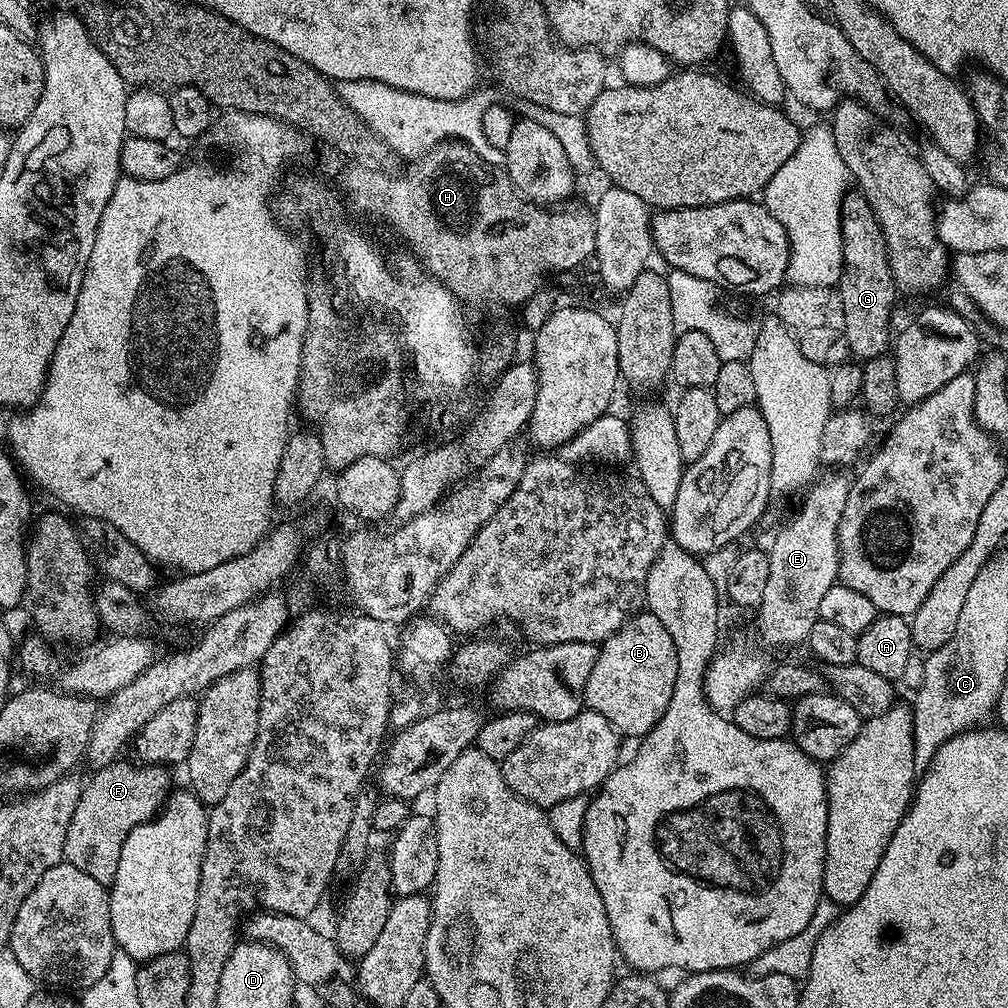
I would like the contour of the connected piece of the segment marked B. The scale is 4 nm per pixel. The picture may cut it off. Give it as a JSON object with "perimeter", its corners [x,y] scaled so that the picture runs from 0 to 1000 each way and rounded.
{"perimeter":[[[639,605],[622,615],[609,630],[598,636],[594,645],[589,665],[585,665],[585,673],[581,673],[579,682],[582,705],[597,708],[597,712],[601,712],[601,716],[607,718],[616,731],[642,730],[643,725],[657,712],[657,708],[661,708],[661,700],[665,700],[665,692],[669,688],[669,677],[673,673],[673,665],[677,658],[669,645],[669,633],[661,629],[661,621],[657,621],[653,613]]]}

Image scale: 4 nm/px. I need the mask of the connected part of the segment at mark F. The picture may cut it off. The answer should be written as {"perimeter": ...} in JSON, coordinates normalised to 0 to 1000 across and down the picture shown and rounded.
{"perimeter":[[[116,756],[94,763],[87,778],[85,774],[80,781],[73,812],[69,812],[69,823],[65,823],[63,853],[104,879],[113,875],[121,835],[125,835],[129,823],[156,809],[169,789],[166,761],[131,758]]]}

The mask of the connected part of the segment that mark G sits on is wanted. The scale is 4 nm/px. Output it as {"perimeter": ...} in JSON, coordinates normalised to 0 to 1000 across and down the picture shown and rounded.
{"perimeter":[[[852,188],[842,189],[837,195],[833,209],[833,231],[837,270],[833,273],[831,293],[838,313],[838,337],[842,350],[856,359],[882,348],[881,320],[885,317],[885,301],[889,298],[891,287],[885,276],[875,224],[871,224],[863,200],[859,200]]]}

